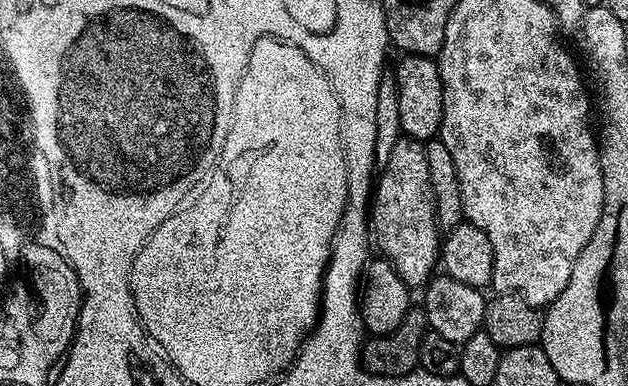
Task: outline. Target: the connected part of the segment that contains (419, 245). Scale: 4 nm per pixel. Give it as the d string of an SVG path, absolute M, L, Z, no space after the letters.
M401 135L394 142L394 151L390 154L390 162L379 169L378 179L374 184L374 195L370 205L370 228L374 233L374 244L381 248L383 259L394 266L394 270L402 278L409 289L420 290L432 279L438 268L442 233L436 225L436 207L434 206L434 190L430 186L430 166L426 166L425 141L416 140L413 136Z

